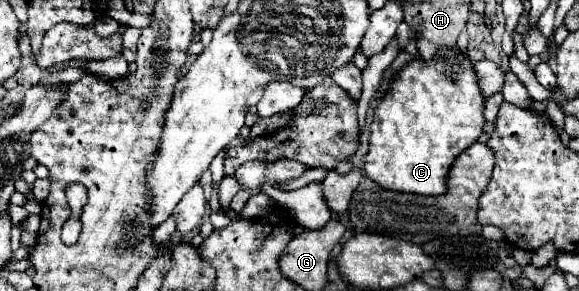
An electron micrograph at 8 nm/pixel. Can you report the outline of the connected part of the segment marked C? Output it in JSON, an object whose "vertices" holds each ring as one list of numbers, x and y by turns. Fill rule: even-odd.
{"vertices":[[457,47,437,51,431,63,411,61,399,71,389,93,375,109,365,175,389,191,443,195,455,159,483,133,483,103,473,65]]}

